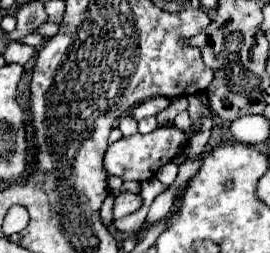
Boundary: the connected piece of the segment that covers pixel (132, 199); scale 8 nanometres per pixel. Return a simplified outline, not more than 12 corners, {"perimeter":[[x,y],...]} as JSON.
{"perimeter":[[121,192],[115,198],[113,218],[119,220],[137,208],[141,198],[133,192]]}

